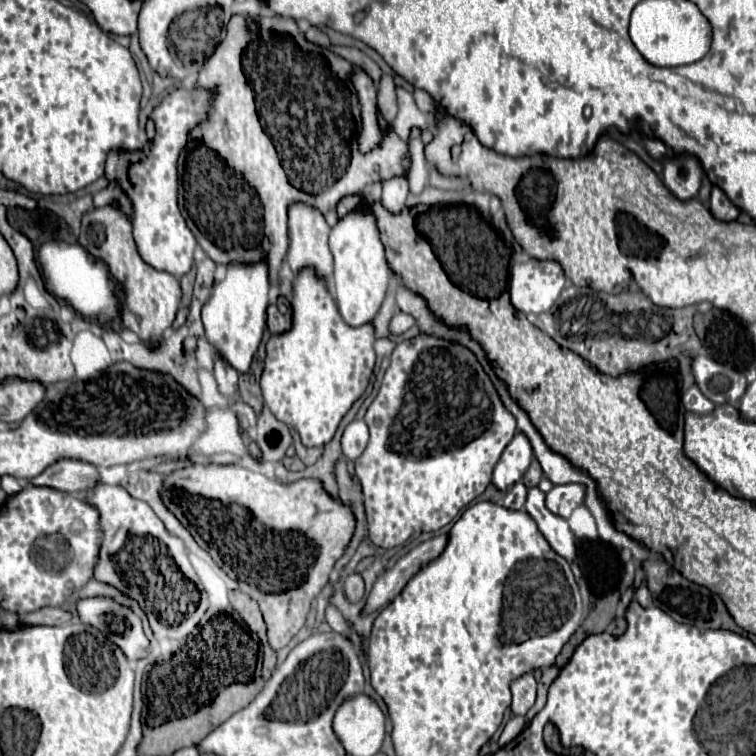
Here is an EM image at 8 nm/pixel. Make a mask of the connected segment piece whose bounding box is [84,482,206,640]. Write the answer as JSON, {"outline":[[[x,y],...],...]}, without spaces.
{"outline":[[[96,482],[96,486],[86,492],[84,502],[90,502],[90,506],[100,512],[98,524],[102,530],[102,546],[94,578],[136,598],[158,640],[188,636],[200,622],[206,604],[200,600],[194,582],[190,582],[178,566],[180,562],[186,562],[182,542],[166,532],[164,524],[146,502],[134,500],[122,486]]]}

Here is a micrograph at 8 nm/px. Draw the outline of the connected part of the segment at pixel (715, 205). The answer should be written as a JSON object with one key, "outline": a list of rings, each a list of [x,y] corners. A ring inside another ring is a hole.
{"outline":[[[712,188],[712,198],[710,198],[710,212],[714,214],[714,218],[722,220],[722,222],[732,222],[738,218],[740,210],[726,198],[726,194],[720,188]]]}

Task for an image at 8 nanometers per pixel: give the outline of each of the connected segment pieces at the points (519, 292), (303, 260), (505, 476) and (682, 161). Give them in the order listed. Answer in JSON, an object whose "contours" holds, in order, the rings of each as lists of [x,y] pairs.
{"contours":[[[[534,260],[512,266],[510,298],[524,314],[542,314],[552,308],[564,288],[566,276],[558,262]]],[[[298,202],[298,204],[292,204],[288,210],[288,228],[290,228],[290,248],[288,248],[286,260],[292,268],[292,272],[298,274],[304,268],[312,268],[320,280],[328,280],[332,274],[332,268],[334,268],[334,260],[332,260],[332,254],[328,248],[330,228],[328,228],[324,216],[316,208]]],[[[518,432],[502,452],[500,462],[496,464],[492,474],[492,484],[502,492],[508,490],[510,486],[522,480],[526,468],[530,466],[530,460],[532,460],[532,446],[528,438],[522,432]]],[[[682,154],[672,156],[664,162],[662,182],[678,200],[696,198],[700,180],[702,180],[702,166],[694,156]]]]}

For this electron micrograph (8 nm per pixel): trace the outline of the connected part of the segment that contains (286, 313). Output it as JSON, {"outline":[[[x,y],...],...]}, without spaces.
{"outline":[[[278,296],[276,302],[268,306],[268,328],[272,334],[282,334],[292,326],[292,304]]]}

